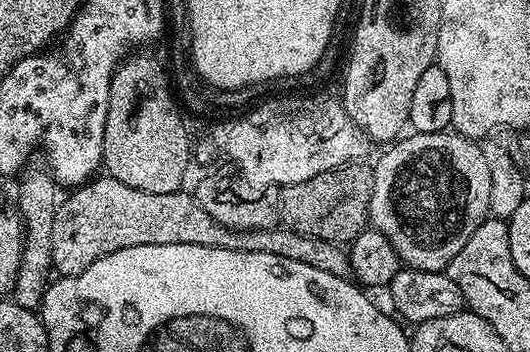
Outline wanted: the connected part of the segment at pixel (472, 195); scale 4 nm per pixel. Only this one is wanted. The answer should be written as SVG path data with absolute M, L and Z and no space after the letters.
M446 132L443 134L418 134L410 133L410 138L402 137L394 141L388 147L389 150L377 162L377 167L372 167L373 187L371 188L371 200L369 201L369 221L368 225L375 230L381 230L387 240L391 240L391 248L401 257L402 263L410 270L422 270L423 272L445 272L448 271L451 260L459 256L459 251L467 240L471 240L471 232L479 228L485 219L490 217L489 205L491 204L491 168L489 167L488 156L484 149L472 138L464 138L462 134L456 132Z

